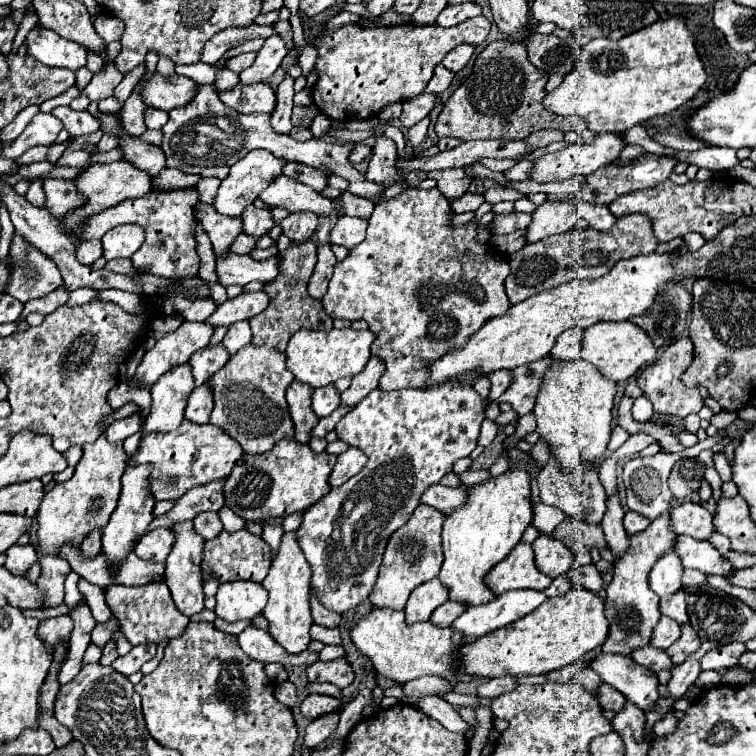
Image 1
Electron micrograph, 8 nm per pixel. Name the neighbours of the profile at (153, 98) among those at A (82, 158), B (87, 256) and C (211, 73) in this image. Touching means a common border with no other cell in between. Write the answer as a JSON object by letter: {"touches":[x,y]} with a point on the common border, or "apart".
{"A":"apart","B":"apart","C":{"touches":[189,77]}}

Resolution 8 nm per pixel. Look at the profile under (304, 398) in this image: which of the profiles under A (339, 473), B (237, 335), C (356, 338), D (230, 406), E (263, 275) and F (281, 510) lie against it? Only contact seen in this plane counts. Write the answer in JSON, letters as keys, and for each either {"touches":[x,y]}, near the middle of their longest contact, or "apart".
{"A":"apart","B":"apart","C":{"touches":[305,383]},"D":{"touches":[288,409]},"E":"apart","F":{"touches":[299,441]}}

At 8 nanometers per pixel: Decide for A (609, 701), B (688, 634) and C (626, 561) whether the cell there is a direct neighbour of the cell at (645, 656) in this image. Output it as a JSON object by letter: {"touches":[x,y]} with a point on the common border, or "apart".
{"A":"apart","B":{"touches":[669,657]},"C":{"touches":[639,648]}}

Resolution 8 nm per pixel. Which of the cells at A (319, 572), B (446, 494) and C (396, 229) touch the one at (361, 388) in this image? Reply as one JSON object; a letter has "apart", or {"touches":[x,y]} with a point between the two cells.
{"A":{"touches":[364,397]},"B":"apart","C":{"touches":[384,368]}}

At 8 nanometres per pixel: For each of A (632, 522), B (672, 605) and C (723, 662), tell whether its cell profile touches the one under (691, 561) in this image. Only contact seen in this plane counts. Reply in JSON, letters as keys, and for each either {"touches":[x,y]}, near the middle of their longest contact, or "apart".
{"A":"apart","B":"apart","C":"apart"}

